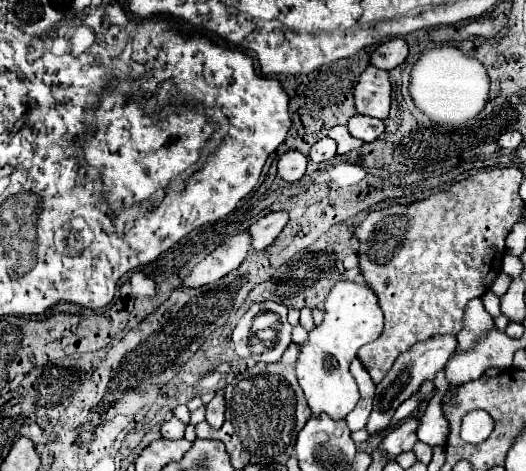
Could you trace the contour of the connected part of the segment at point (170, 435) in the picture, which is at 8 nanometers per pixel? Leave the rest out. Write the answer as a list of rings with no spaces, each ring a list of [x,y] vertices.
[[[174,415],[162,425],[162,437],[164,439],[182,439],[184,437],[184,429],[186,425],[180,423]]]

